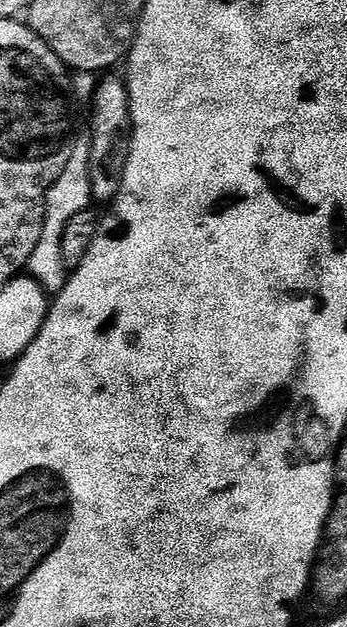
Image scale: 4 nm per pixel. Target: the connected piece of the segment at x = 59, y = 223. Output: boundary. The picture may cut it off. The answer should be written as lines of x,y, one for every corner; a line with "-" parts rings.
74,151
71,152
68,165
64,167
63,173
46,194
40,241
37,243
37,247
33,251
33,257
28,264
31,276
39,283
43,285
55,283
56,285
61,282
64,275
62,258
60,257
62,234
68,225
68,221
72,221
72,217
83,214
89,208
86,207
89,203
92,203
90,193
90,157
89,154
83,152
80,154
78,151

